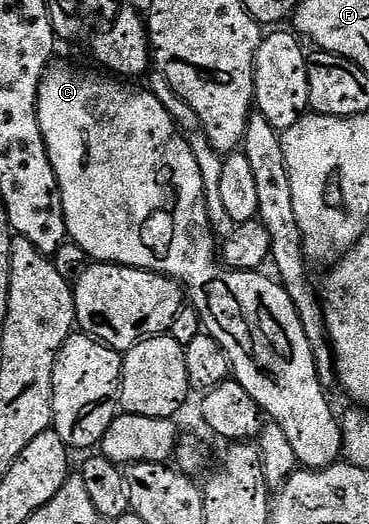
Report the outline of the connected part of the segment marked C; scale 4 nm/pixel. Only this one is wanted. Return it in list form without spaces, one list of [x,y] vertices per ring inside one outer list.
[[[52,63],[41,78],[37,94],[37,118],[41,126],[41,134],[45,138],[49,162],[53,166],[61,190],[65,226],[70,243],[72,245],[75,243],[85,255],[91,256],[87,258],[92,261],[124,264],[130,268],[144,268],[179,281],[185,289],[185,296],[190,307],[192,304],[199,311],[199,320],[207,327],[204,328],[206,335],[213,337],[225,350],[231,363],[233,379],[241,386],[245,386],[253,402],[257,402],[264,413],[281,426],[289,438],[289,443],[293,446],[298,463],[303,468],[316,470],[336,463],[343,454],[343,425],[337,412],[335,416],[326,394],[323,393],[326,392],[325,386],[319,381],[313,350],[309,346],[309,338],[305,338],[305,326],[301,326],[301,318],[297,314],[293,298],[289,298],[289,294],[278,279],[270,280],[269,277],[262,276],[264,274],[262,271],[236,272],[221,263],[217,255],[217,240],[215,244],[215,236],[211,233],[211,220],[207,217],[207,196],[203,193],[203,172],[199,169],[199,160],[195,157],[194,150],[187,145],[188,137],[176,129],[175,121],[168,117],[164,106],[146,87],[130,88],[127,85],[130,83],[120,82],[114,75],[99,72],[90,72],[87,68],[74,68],[71,64]]]

